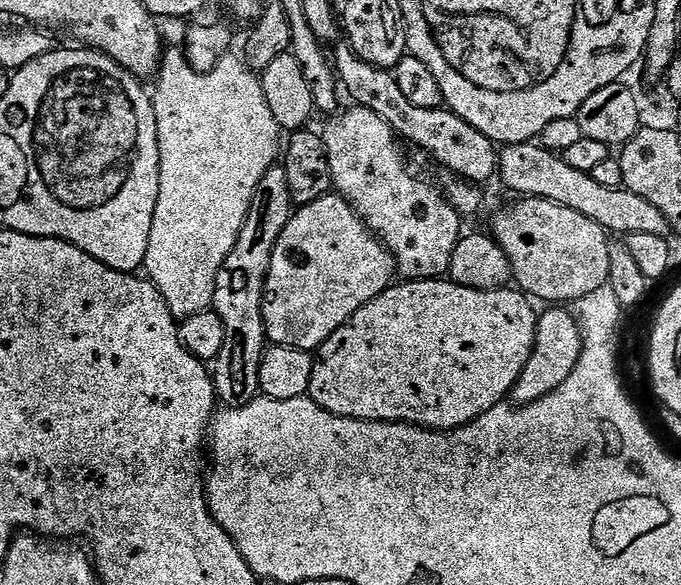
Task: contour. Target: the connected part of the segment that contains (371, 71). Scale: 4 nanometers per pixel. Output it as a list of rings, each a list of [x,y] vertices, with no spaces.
[[[346,42],[337,43],[334,49],[336,79],[355,107],[374,110],[374,114],[389,124],[401,141],[409,140],[422,151],[429,152],[442,167],[449,168],[456,175],[453,177],[477,186],[484,186],[487,180],[497,179],[500,152],[497,145],[486,138],[486,134],[474,130],[470,122],[458,118],[458,114],[449,112],[447,107],[422,110],[422,106],[413,106],[402,94],[395,75],[389,69],[375,68],[370,66],[370,62],[362,62]]]

